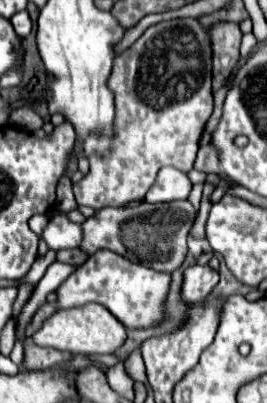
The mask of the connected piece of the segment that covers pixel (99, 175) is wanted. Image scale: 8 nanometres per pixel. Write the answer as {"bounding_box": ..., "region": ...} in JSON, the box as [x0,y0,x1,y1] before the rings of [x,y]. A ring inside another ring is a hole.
{"bounding_box":[73,18,213,210],"region":[[[177,18],[149,26],[131,48],[115,58],[115,68],[107,78],[107,86],[115,96],[115,136],[87,136],[85,148],[91,152],[89,172],[83,180],[73,184],[77,204],[95,210],[141,200],[155,182],[157,172],[167,164],[183,172],[193,168],[199,138],[213,112],[209,30],[197,18]]]}

